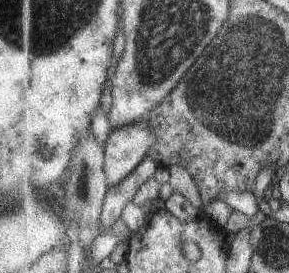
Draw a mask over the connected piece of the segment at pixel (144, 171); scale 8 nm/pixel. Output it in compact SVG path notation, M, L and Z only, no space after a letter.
M148 156L121 184L110 186L102 214L102 225L108 227L109 232L121 218L125 206L139 194L141 186L157 172L158 166L158 162Z

